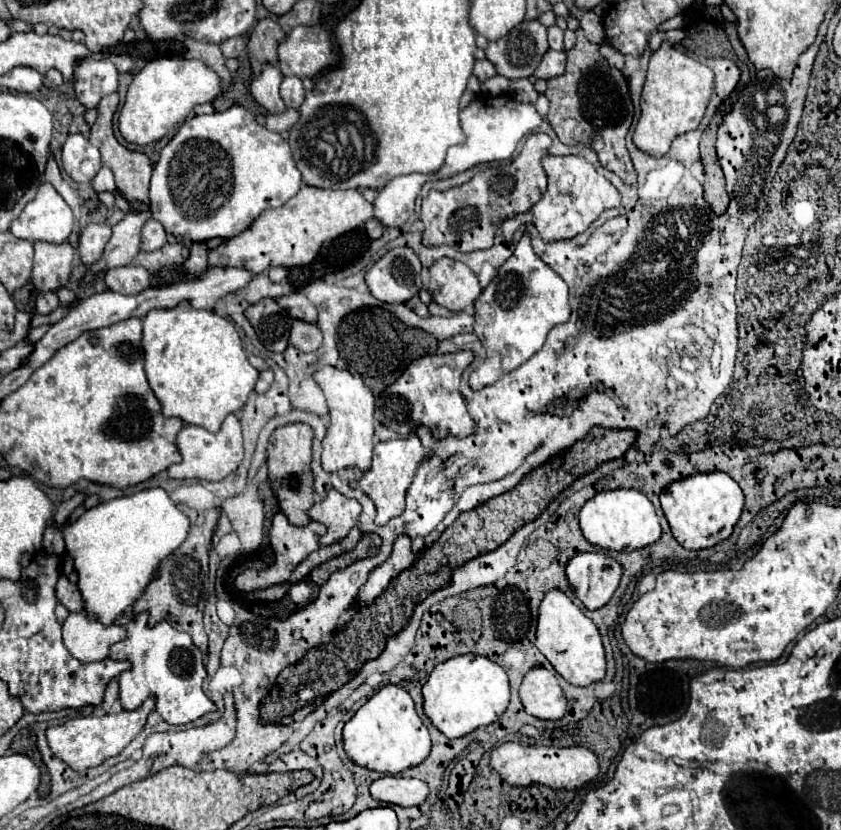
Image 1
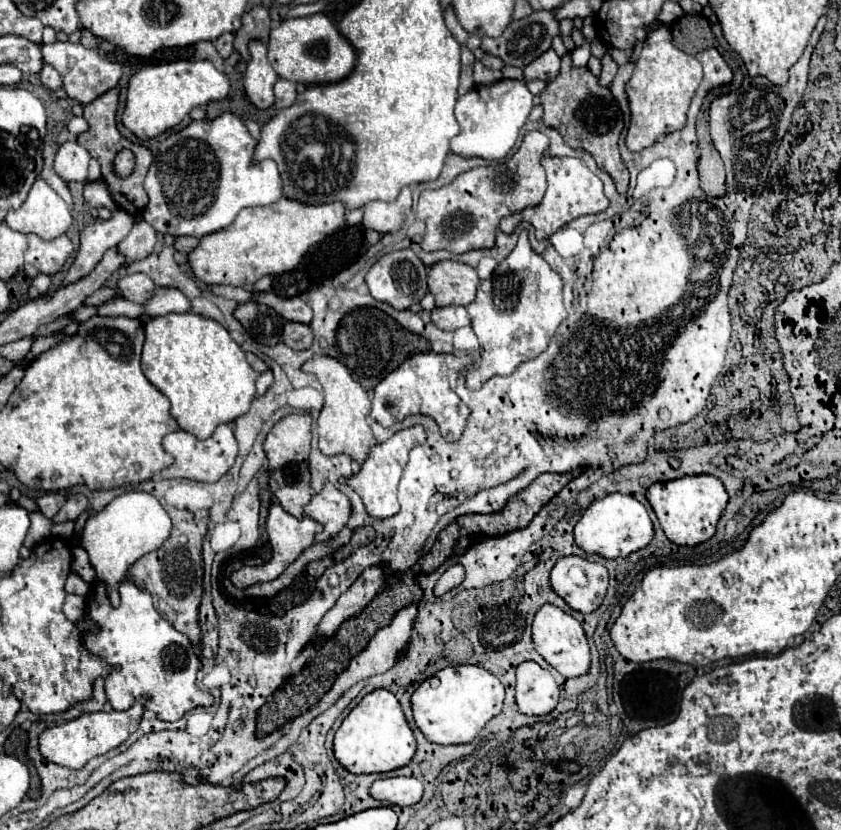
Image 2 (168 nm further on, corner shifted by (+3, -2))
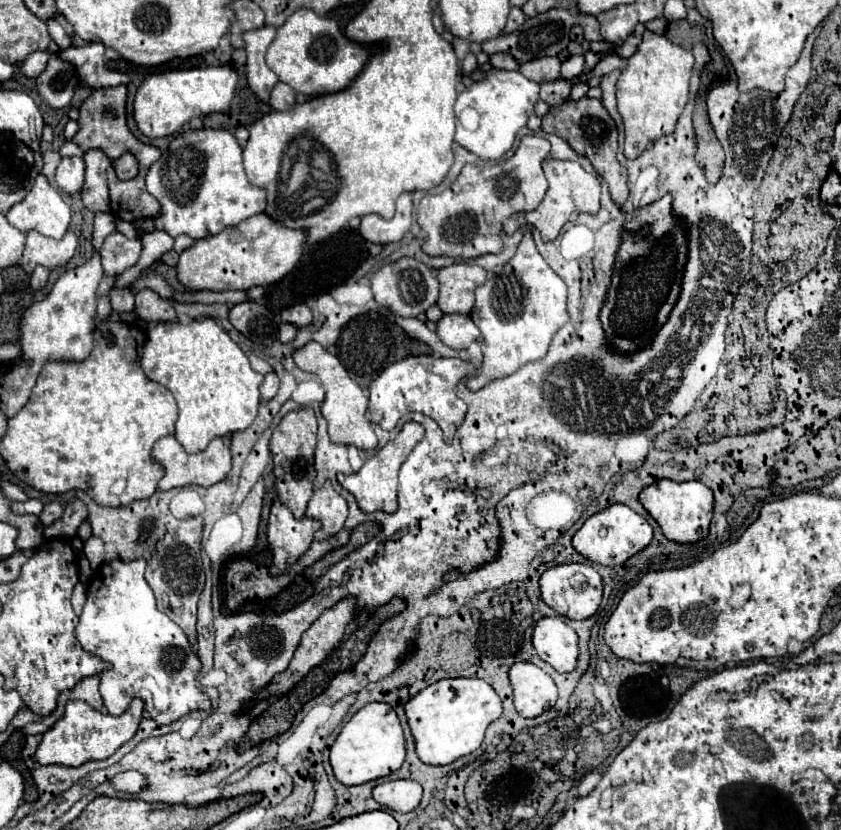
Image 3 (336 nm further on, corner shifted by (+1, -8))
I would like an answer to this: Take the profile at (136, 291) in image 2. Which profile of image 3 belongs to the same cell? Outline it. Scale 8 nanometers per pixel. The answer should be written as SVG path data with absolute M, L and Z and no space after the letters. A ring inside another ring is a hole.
M148 289L136 293L136 313L148 323L162 323L162 321L178 319L174 305Z

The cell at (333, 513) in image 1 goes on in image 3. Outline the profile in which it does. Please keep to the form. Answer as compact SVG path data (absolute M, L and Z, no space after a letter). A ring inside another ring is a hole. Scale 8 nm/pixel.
M326 481L318 491L314 491L306 509L306 517L322 523L322 527L314 533L314 539L324 541L344 527L344 521L348 517L348 505L344 497L336 493L332 483Z

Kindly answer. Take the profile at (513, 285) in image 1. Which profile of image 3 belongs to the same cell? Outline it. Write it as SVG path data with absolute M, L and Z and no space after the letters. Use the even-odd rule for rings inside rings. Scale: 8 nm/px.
M530 231L524 233L516 255L502 267L502 273L490 277L476 289L476 303L470 311L470 317L482 333L484 353L480 375L468 381L470 391L478 391L490 381L508 377L522 365L542 359L550 347L554 333L564 323L570 323L568 285L538 253Z

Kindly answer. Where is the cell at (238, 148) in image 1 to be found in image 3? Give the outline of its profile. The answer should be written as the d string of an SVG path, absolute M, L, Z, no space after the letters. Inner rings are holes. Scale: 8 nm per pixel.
M196 129L178 135L162 153L162 157L150 165L146 187L148 193L152 193L164 207L164 215L156 219L156 229L162 229L172 237L184 233L192 239L204 239L220 233L224 227L238 225L240 221L262 213L266 207L266 191L248 183L242 167L242 147L238 145L236 137L226 129Z

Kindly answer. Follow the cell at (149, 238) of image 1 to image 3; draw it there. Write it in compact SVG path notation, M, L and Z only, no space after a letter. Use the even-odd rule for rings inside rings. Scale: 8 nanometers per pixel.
M120 231L110 233L104 239L104 247L100 247L100 259L104 267L104 275L116 277L128 267L132 267L142 251L140 239L128 239Z

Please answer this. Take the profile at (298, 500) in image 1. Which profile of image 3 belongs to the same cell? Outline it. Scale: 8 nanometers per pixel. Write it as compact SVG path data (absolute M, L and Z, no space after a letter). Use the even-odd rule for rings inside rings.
M312 407L290 411L282 417L270 439L270 451L274 457L274 475L280 501L292 511L296 519L302 519L306 513L308 499L312 497L312 481L316 477L314 469L314 449L316 449L316 431L318 421Z

